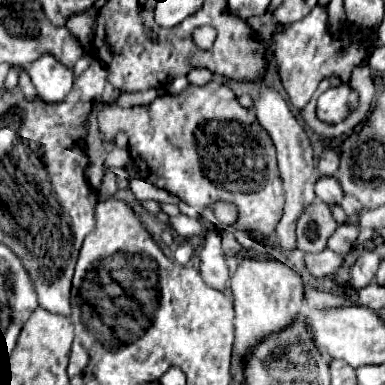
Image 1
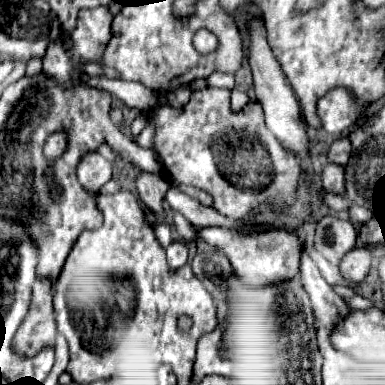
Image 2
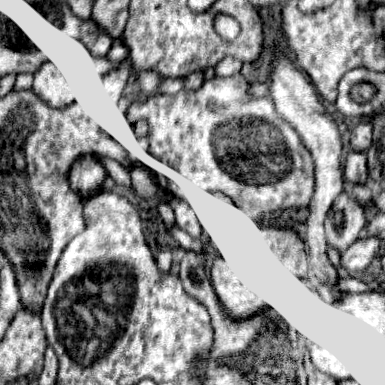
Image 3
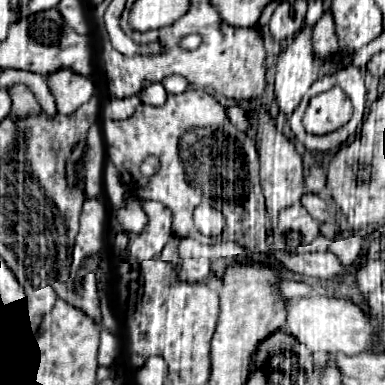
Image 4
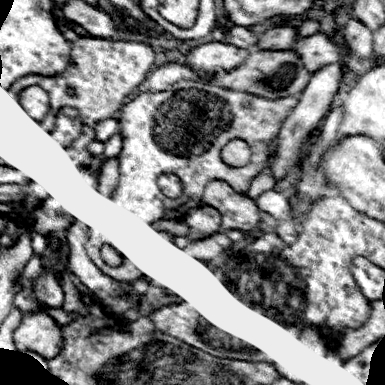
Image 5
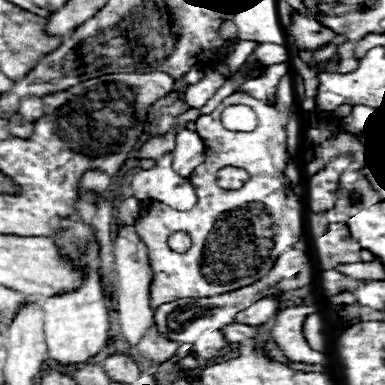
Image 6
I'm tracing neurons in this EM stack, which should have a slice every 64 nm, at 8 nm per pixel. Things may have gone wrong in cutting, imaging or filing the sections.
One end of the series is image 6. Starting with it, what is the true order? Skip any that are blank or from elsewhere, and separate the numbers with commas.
6, 5, 4, 1, 3, 2

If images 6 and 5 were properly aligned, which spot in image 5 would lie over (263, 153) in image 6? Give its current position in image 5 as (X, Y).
(131, 189)

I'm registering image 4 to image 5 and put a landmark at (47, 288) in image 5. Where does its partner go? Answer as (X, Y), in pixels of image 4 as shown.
(70, 96)

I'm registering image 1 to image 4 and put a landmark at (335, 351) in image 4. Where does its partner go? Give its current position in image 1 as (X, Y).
(342, 359)

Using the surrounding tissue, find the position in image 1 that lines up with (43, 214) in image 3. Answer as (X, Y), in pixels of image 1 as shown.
(64, 210)

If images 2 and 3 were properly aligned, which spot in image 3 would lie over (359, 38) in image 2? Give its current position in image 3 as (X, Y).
(371, 26)

